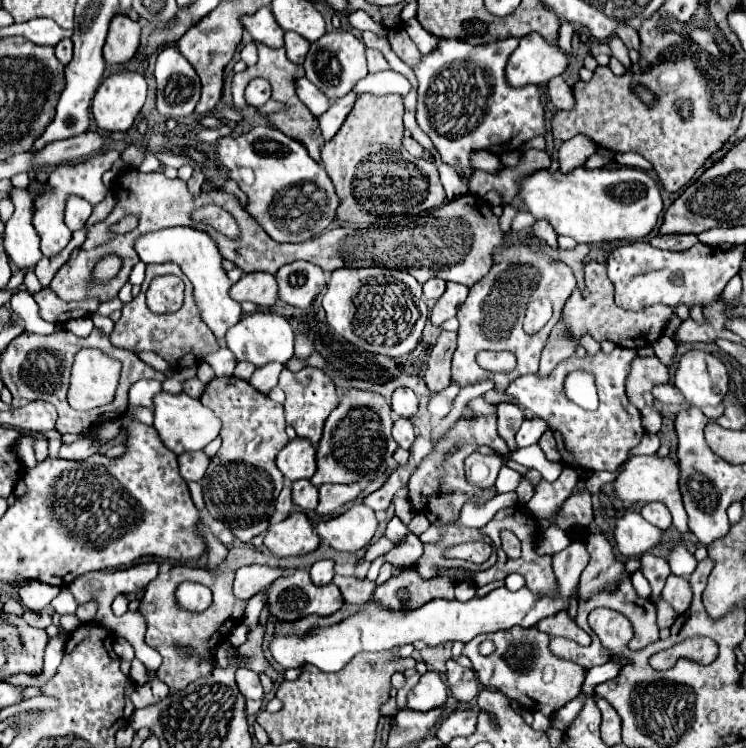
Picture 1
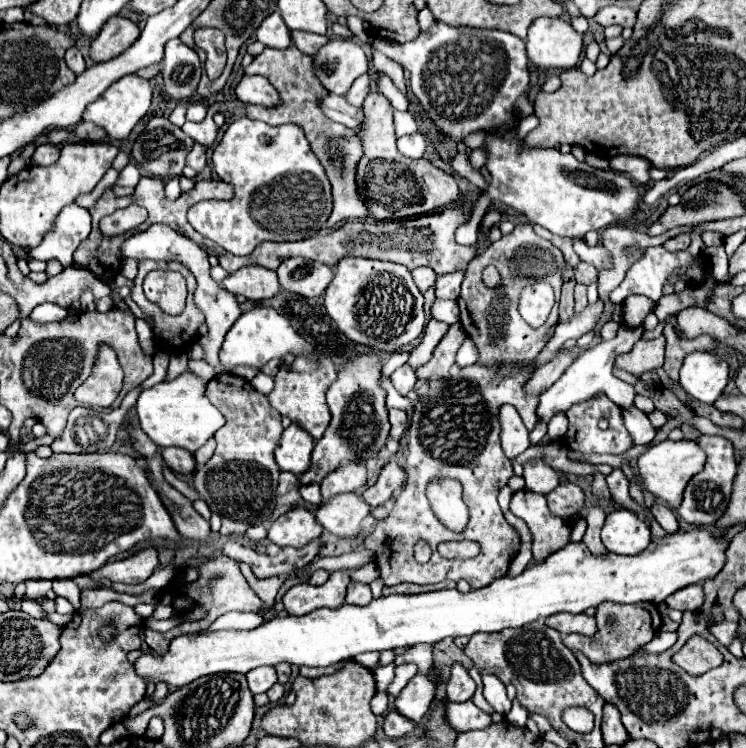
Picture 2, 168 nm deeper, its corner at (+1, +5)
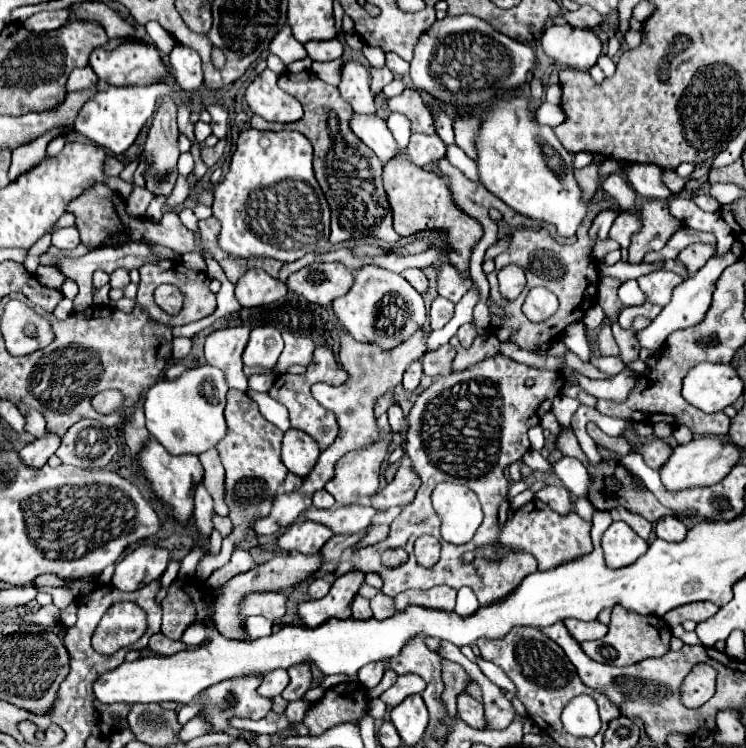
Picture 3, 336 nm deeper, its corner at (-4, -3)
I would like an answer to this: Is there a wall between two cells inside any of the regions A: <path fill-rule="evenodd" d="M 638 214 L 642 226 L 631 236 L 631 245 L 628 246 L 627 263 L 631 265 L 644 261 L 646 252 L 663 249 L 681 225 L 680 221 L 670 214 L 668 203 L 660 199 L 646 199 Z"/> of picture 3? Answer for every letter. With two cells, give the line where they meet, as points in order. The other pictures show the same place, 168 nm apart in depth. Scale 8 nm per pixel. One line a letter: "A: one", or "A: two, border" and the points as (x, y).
A: one

